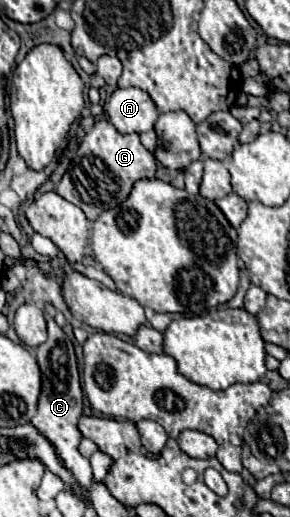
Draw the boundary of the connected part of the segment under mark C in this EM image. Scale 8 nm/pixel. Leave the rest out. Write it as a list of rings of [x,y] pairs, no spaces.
[[[47,316],[47,330],[49,330],[47,340],[37,348],[37,362],[41,368],[41,396],[39,396],[39,404],[37,404],[37,414],[31,418],[31,424],[39,430],[41,436],[45,436],[53,444],[59,460],[73,474],[75,482],[83,490],[89,490],[95,480],[91,474],[89,458],[85,458],[79,452],[79,442],[83,436],[77,428],[77,422],[83,416],[83,392],[81,392],[81,384],[79,384],[79,372],[77,372],[73,344],[65,336],[65,332],[55,324],[55,320],[49,316]]]

